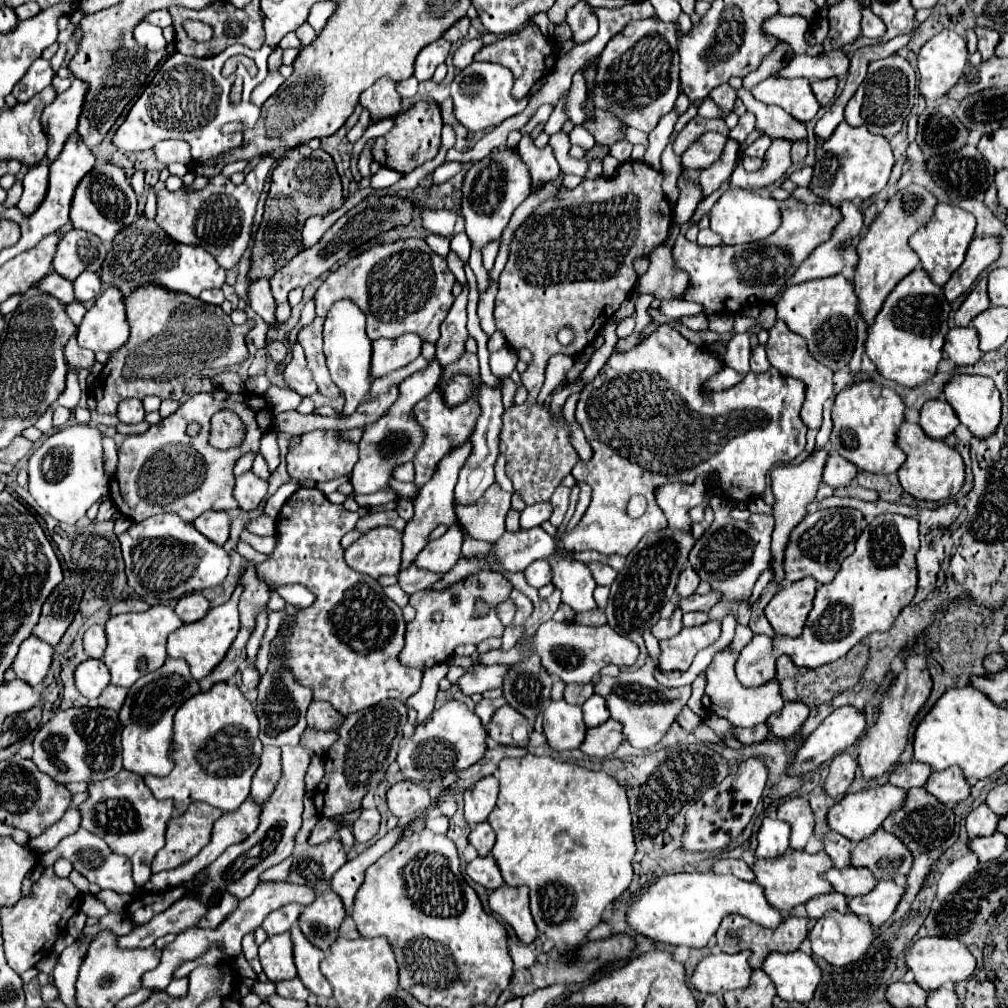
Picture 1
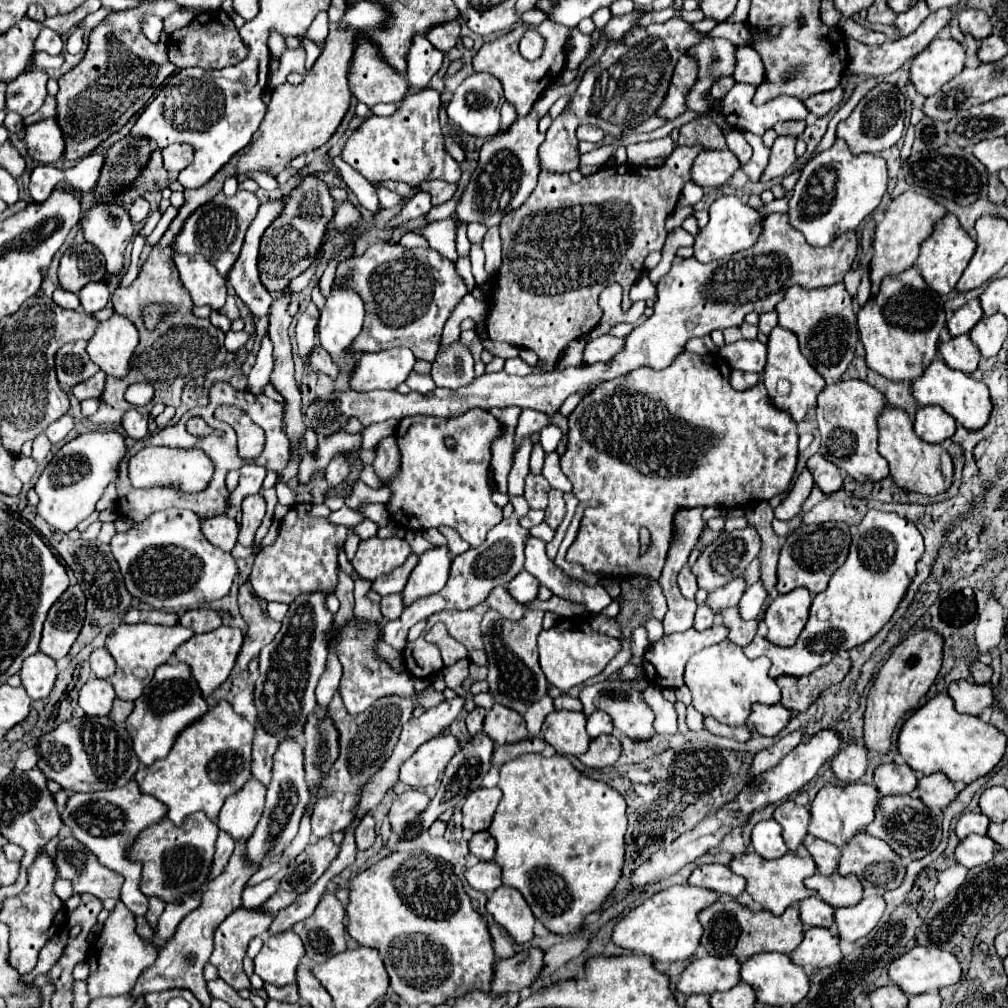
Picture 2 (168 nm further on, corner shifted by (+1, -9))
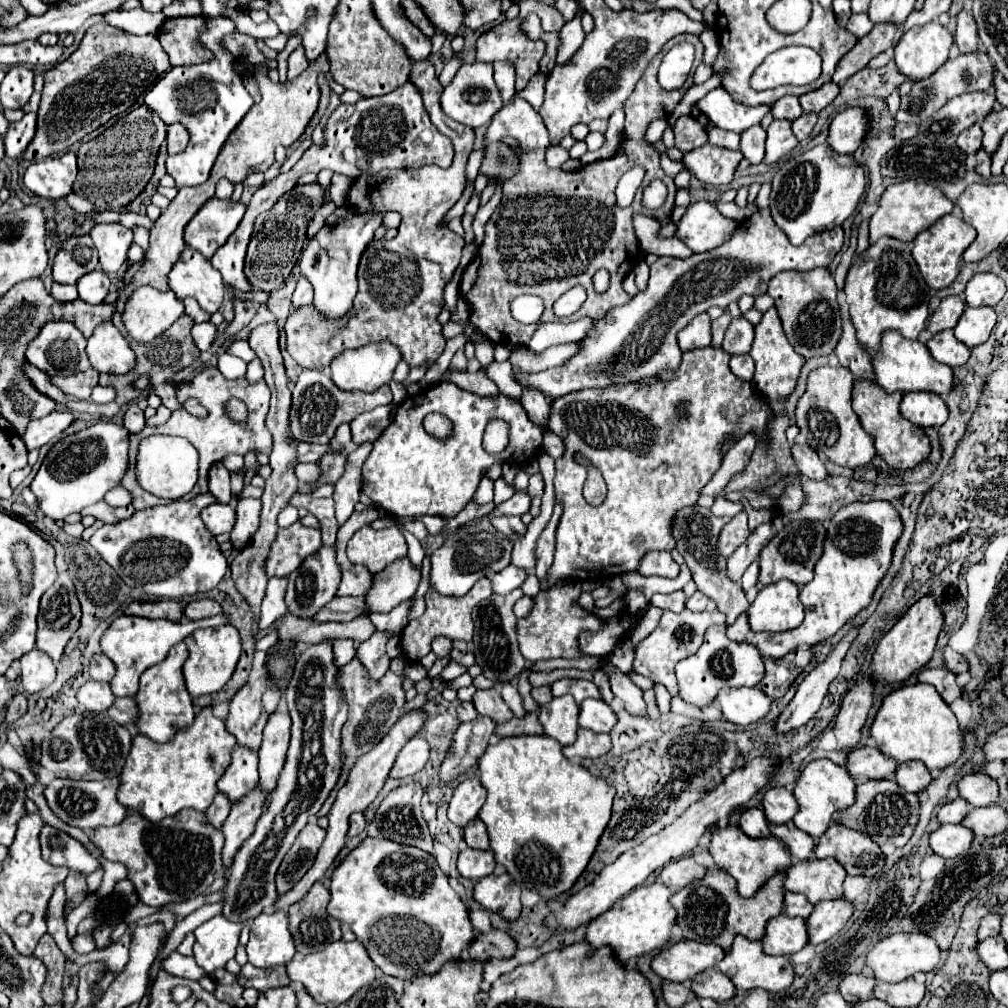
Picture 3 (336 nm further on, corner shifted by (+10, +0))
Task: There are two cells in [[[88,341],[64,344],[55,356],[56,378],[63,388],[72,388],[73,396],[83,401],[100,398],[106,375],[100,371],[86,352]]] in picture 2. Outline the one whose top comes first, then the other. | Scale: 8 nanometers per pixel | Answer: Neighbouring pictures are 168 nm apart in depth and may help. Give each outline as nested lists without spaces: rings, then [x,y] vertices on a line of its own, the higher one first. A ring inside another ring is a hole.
[[[79,340],[64,344],[55,356],[56,378],[63,388],[73,388],[100,372],[86,352],[88,341]]]
[[[103,371],[97,372],[84,382],[80,382],[78,385],[73,386],[73,396],[79,400],[83,401],[86,398],[97,399],[100,398],[101,393],[104,390],[104,383],[106,375]]]

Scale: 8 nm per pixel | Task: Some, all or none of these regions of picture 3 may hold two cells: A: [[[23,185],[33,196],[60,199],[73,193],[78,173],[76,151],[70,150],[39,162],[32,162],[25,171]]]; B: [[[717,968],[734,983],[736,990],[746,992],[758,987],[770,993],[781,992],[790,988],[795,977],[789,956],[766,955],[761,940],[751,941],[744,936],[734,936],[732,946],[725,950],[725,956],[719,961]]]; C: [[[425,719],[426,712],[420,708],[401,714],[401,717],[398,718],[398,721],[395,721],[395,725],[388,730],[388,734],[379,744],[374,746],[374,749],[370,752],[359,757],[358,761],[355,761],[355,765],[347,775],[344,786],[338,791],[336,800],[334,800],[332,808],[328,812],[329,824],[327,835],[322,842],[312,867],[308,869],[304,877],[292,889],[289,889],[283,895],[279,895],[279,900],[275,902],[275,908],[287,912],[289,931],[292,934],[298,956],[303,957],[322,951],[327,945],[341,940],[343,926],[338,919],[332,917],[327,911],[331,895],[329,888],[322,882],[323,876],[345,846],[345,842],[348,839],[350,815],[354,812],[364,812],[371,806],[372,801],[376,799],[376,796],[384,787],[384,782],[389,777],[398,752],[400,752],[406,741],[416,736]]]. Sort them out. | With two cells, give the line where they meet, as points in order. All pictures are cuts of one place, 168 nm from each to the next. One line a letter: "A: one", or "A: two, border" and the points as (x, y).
A: one
B: one
C: two, border (321, 881), (316, 881), (286, 911)

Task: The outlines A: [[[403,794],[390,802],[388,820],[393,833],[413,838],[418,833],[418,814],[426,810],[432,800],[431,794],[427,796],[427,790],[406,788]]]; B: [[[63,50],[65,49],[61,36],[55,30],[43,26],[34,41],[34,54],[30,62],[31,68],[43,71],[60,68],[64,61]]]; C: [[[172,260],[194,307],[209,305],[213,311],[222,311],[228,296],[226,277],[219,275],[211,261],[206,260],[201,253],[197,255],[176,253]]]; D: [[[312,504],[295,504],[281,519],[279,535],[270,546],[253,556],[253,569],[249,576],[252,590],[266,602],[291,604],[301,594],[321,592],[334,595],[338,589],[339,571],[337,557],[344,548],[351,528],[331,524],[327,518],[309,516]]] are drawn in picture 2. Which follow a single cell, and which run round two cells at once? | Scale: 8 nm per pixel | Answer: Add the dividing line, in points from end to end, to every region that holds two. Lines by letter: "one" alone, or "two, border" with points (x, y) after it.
A: one
B: two, border (61, 53), (49, 54), (45, 51), (39, 51), (34, 54)
C: one
D: one

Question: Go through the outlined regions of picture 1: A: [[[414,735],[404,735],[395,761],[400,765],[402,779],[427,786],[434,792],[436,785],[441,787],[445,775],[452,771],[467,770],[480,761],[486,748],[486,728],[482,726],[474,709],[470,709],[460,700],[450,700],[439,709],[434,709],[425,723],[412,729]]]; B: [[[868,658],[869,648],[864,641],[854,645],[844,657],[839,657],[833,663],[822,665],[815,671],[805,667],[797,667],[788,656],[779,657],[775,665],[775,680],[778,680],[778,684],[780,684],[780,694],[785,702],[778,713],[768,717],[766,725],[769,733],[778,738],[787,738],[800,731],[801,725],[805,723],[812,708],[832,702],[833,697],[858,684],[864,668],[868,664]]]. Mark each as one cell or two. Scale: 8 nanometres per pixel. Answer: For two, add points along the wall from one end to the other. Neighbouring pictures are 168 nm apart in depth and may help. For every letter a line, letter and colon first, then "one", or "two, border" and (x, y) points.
A: one
B: two, border (785, 701), (800, 700), (812, 707)

